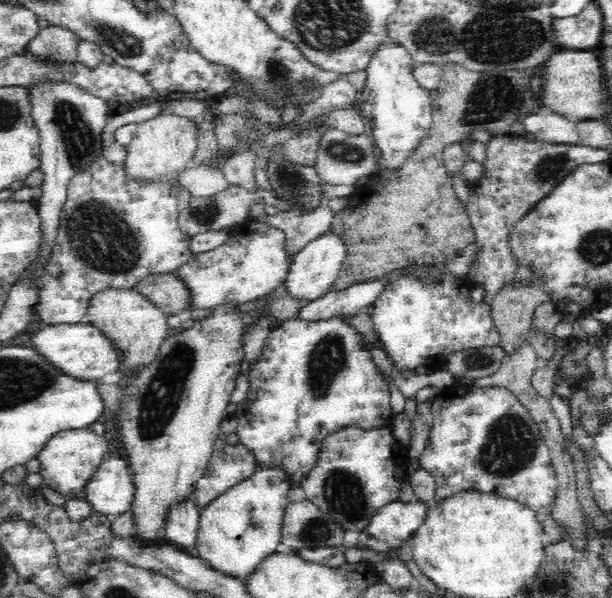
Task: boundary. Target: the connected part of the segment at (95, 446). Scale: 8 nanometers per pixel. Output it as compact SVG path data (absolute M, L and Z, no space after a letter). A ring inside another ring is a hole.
M89 428L61 432L59 436L51 439L46 449L38 454L37 459L41 462L39 473L43 476L45 484L59 491L68 501L75 498L81 499L87 496L87 483L91 482L100 467L107 449L109 449L109 439L97 435Z

